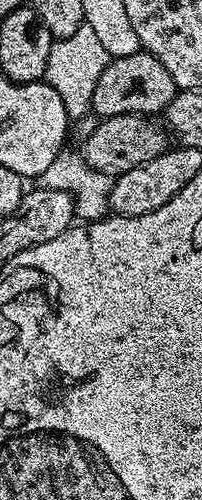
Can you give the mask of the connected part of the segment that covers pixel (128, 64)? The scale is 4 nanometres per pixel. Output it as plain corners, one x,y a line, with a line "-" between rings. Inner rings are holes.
141,48
135,51
135,54
122,54
119,58
118,55
111,57
104,72
100,73
90,104
90,110
94,114
98,113
99,119
125,114
158,116
168,108
168,104
178,93
179,88
168,73
168,68
164,68
164,64
156,60
156,56

